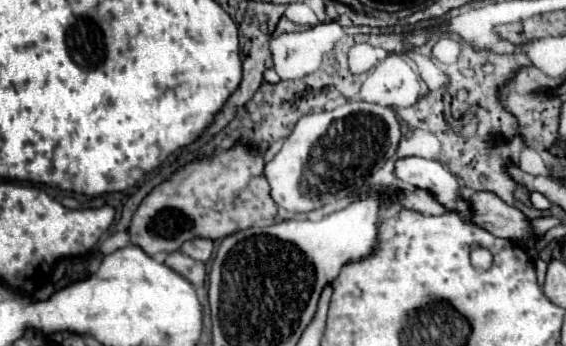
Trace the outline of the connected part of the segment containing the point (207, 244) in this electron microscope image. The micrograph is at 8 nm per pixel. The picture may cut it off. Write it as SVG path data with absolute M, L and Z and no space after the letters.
M195 237L195 239L185 241L183 247L181 247L181 251L185 255L189 255L189 257L205 263L205 261L209 261L209 257L213 253L213 241L211 239L199 239L199 237Z

